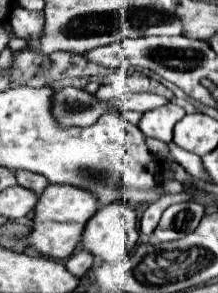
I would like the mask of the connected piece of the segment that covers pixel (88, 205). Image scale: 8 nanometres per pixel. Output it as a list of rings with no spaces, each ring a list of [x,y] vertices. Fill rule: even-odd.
[[[48,185],[34,209],[34,229],[26,237],[28,245],[38,253],[52,259],[66,259],[82,241],[82,231],[88,219],[98,211],[98,201],[90,191],[82,191],[70,185]]]

